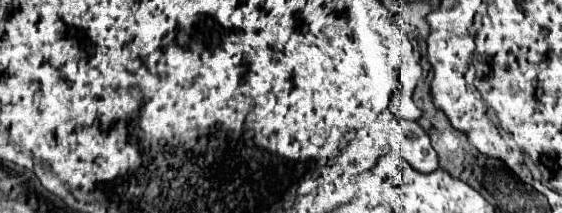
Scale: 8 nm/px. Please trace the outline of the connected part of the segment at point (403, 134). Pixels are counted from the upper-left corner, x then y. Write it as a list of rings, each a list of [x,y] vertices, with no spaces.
[[[399,121],[389,135],[389,145],[393,155],[405,159],[419,173],[433,173],[439,169],[437,153],[427,133],[417,123]]]

